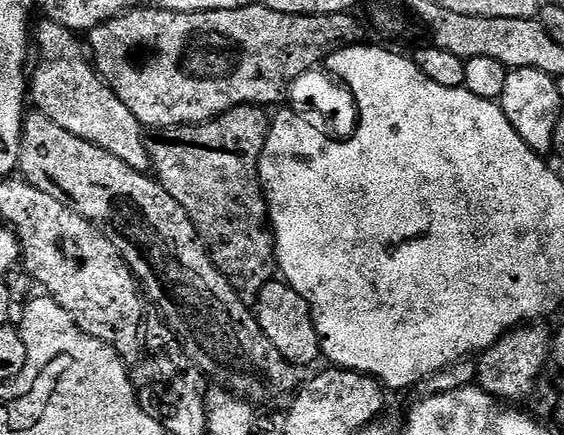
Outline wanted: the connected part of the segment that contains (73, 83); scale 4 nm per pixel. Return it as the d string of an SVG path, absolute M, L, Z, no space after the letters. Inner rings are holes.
M41 17L39 21L30 34L30 42L34 47L30 90L33 95L36 93L35 109L50 116L58 128L66 128L66 132L74 132L74 136L93 142L98 148L110 152L110 156L118 156L122 164L130 164L130 168L135 170L151 171L152 161L146 152L146 134L140 121L100 77L86 57L81 39L79 42L73 30L62 28L62 24L54 20Z

